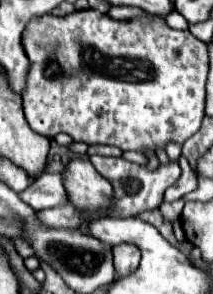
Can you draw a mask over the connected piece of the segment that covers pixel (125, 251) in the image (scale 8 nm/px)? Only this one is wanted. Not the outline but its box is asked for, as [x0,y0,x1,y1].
[113,243,141,275]

